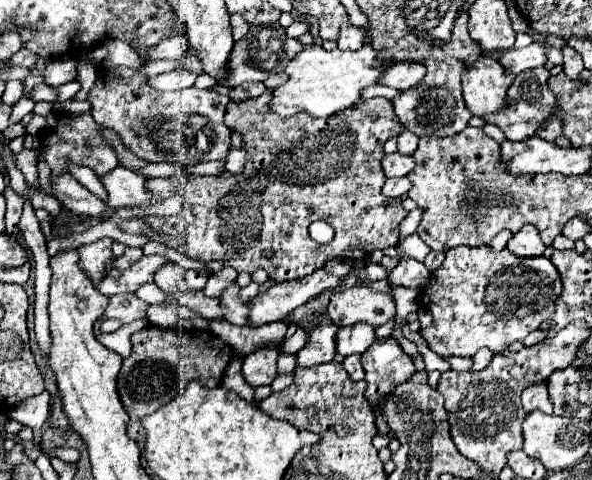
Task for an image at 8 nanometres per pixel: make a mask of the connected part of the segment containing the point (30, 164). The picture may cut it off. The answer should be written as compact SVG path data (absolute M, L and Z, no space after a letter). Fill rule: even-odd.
M29 149L21 151L21 153L17 155L17 167L23 171L25 181L27 181L31 187L35 187L35 183L37 183L37 179L39 179L39 171L37 171L37 151L29 151Z

